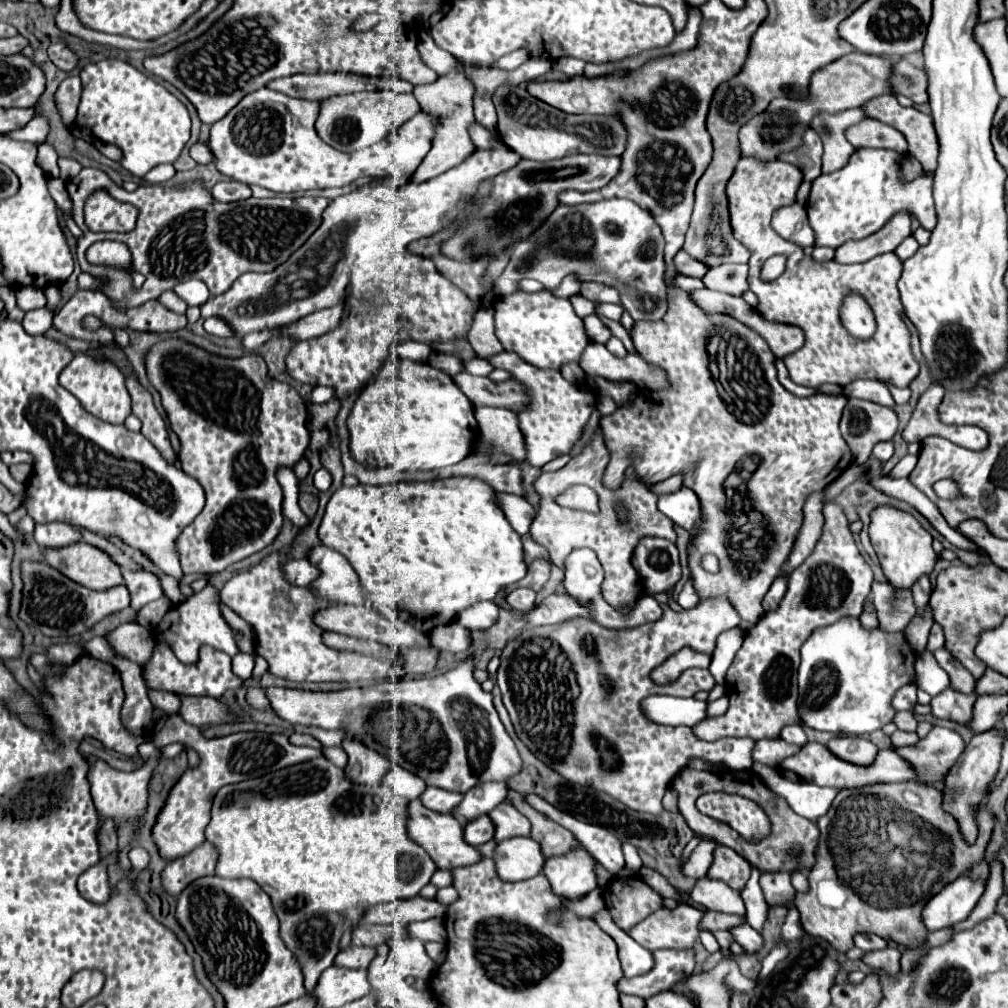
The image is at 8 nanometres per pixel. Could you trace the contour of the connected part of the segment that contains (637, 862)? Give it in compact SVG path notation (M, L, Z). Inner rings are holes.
M624 842L622 845L622 849L626 862L626 867L634 871L639 870L643 866L643 864L637 848L635 848L629 842Z

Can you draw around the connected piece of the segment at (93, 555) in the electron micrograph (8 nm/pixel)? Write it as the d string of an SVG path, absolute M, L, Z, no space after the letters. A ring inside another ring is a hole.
M83 540L63 548L43 548L41 552L49 566L61 570L61 574L85 588L105 590L123 584L121 568L111 556Z

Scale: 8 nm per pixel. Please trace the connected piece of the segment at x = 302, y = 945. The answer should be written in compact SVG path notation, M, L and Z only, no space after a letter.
M325 756L269 772L239 784L229 784L215 794L211 822L205 830L209 842L219 850L215 874L223 878L253 878L273 902L281 922L281 936L295 952L307 992L313 992L325 968L339 952L337 932L351 930L375 904L413 898L429 884L437 864L407 834L407 804L377 806L371 800L371 786L347 780L345 772Z

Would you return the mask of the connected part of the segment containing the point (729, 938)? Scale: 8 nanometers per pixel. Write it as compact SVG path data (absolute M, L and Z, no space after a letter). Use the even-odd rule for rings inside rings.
M713 930L713 936L717 938L717 942L719 942L723 952L729 952L731 942L735 942L735 938L733 938L733 934L729 930Z

